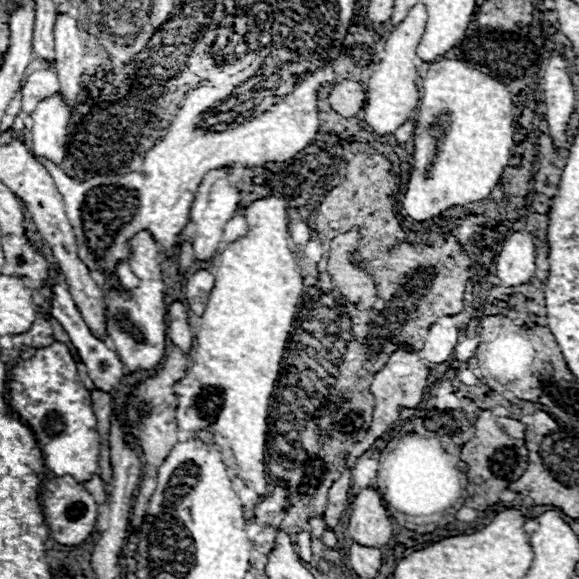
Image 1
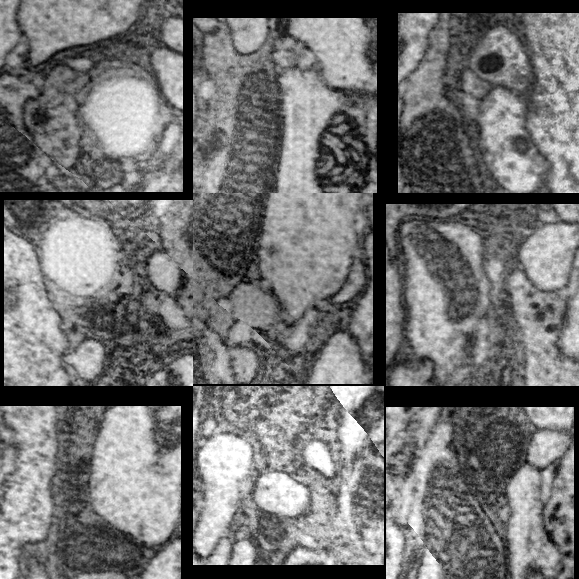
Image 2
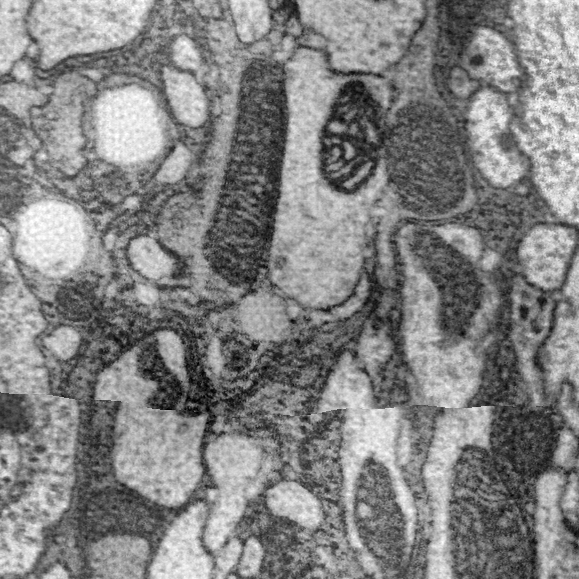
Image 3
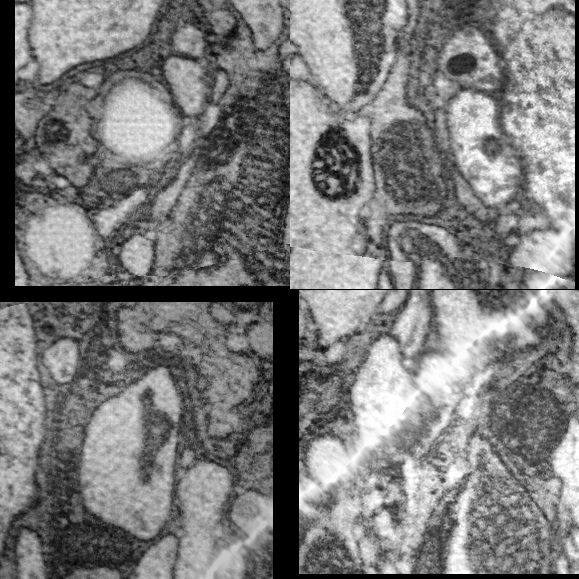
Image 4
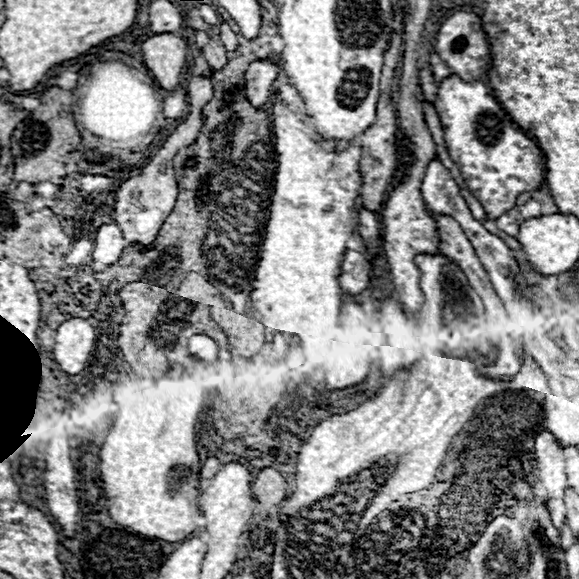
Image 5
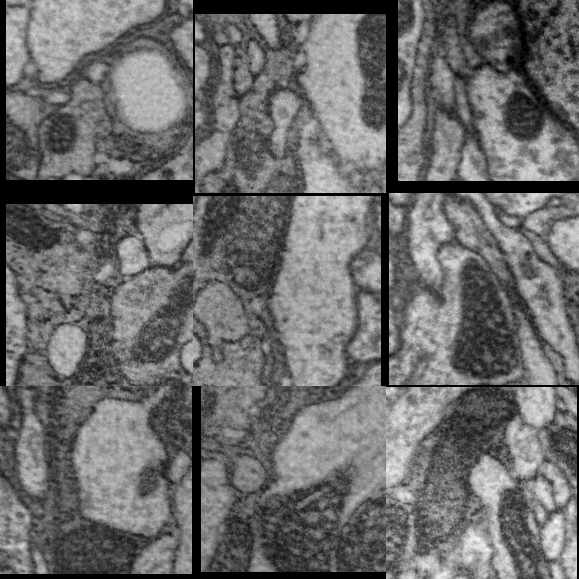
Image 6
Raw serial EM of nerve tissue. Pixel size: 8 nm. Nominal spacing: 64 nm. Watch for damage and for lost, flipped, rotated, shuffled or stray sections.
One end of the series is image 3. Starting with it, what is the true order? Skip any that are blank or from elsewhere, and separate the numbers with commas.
3, 2, 4, 1, 5, 6

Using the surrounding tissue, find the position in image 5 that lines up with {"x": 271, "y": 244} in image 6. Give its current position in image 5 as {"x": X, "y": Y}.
{"x": 253, "y": 239}

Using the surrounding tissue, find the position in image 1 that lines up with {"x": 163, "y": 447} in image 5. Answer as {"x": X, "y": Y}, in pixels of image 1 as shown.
{"x": 453, "y": 149}

